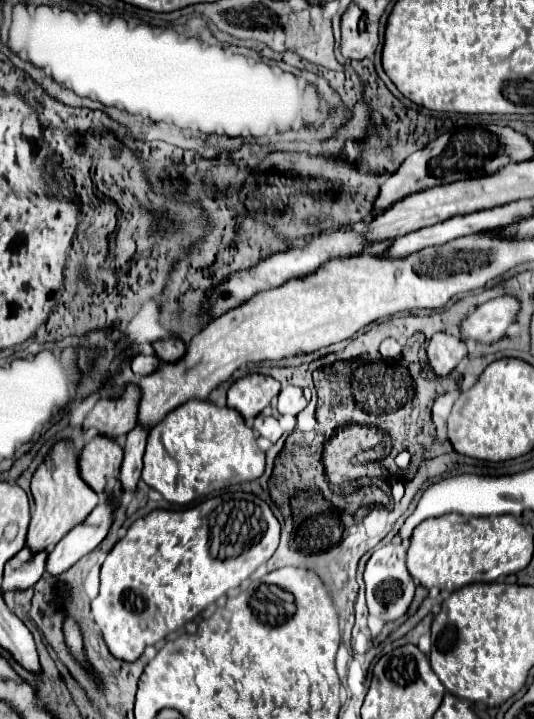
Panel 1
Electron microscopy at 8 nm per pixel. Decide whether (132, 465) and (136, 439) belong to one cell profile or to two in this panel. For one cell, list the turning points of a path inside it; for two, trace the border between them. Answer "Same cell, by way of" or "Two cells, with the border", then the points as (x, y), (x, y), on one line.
Same cell, by way of (132, 452)

